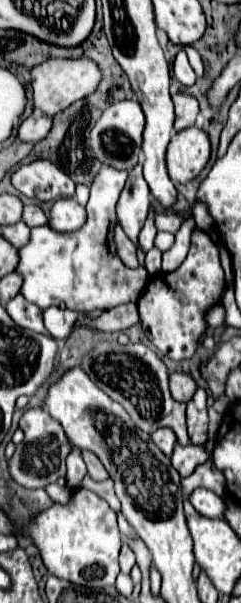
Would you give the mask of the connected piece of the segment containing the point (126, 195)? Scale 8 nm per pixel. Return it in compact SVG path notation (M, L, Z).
M137 164L131 174L129 180L121 192L121 198L117 202L117 220L123 226L125 234L137 242L137 234L149 214L149 204L151 204L151 194L149 194L149 186L143 178L143 168L141 164Z

